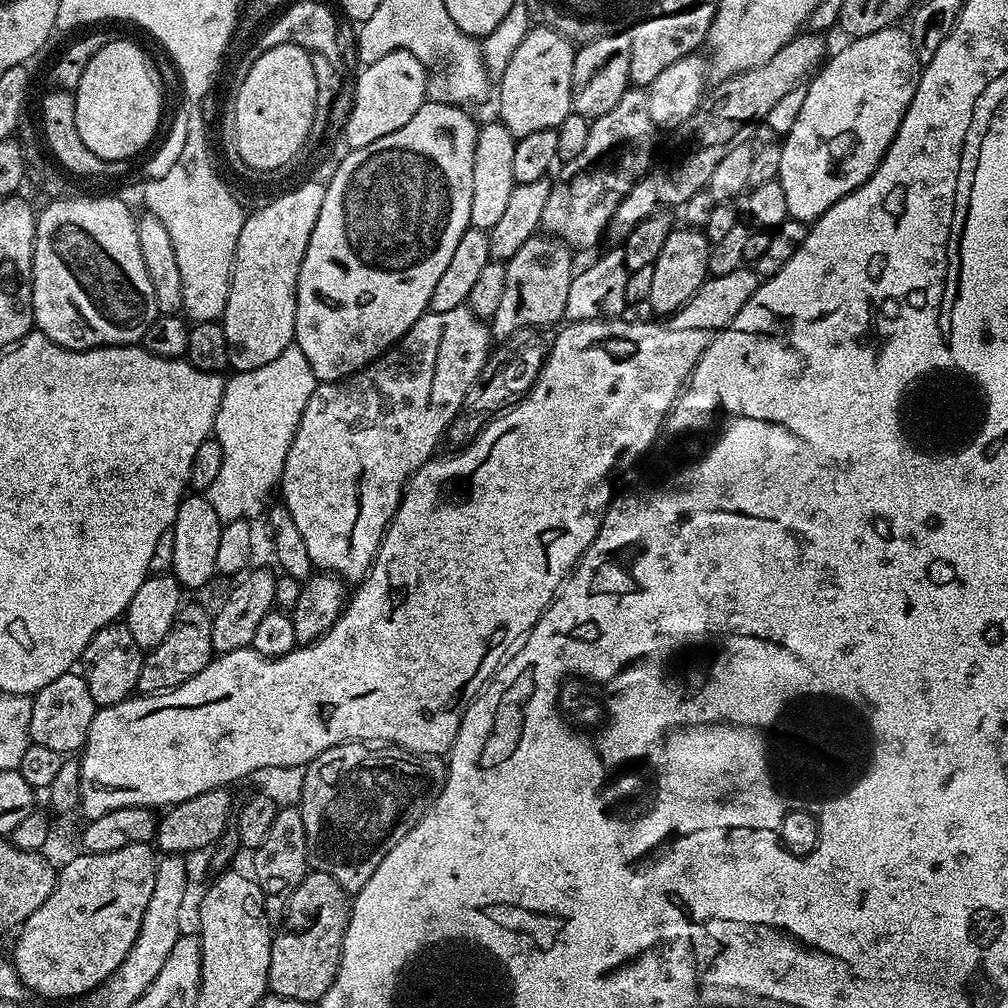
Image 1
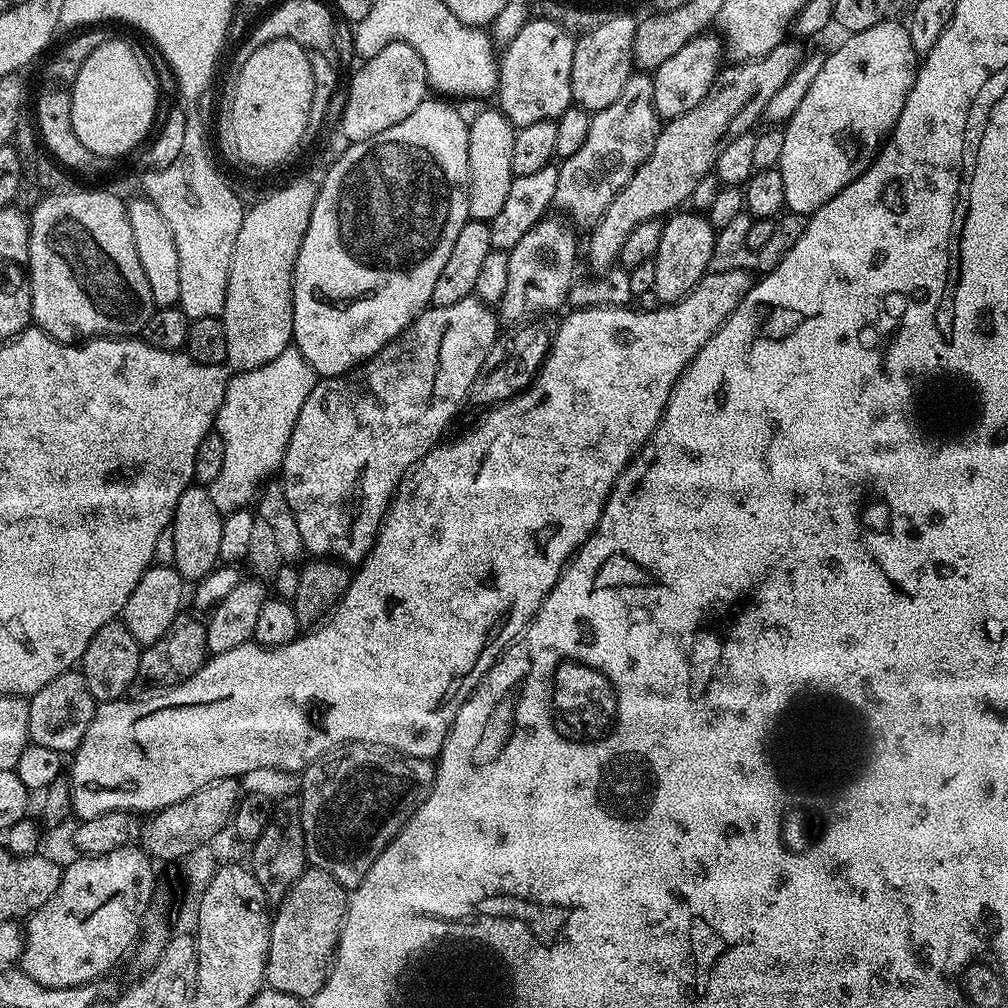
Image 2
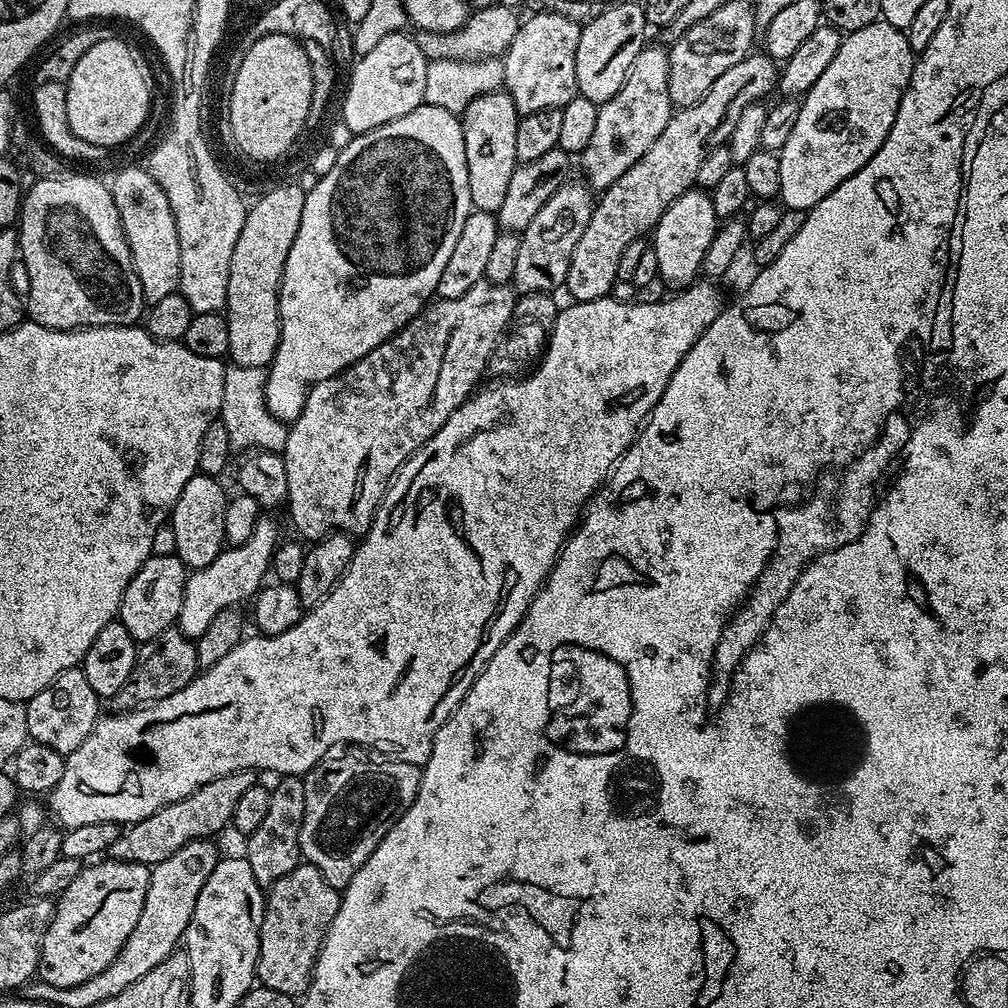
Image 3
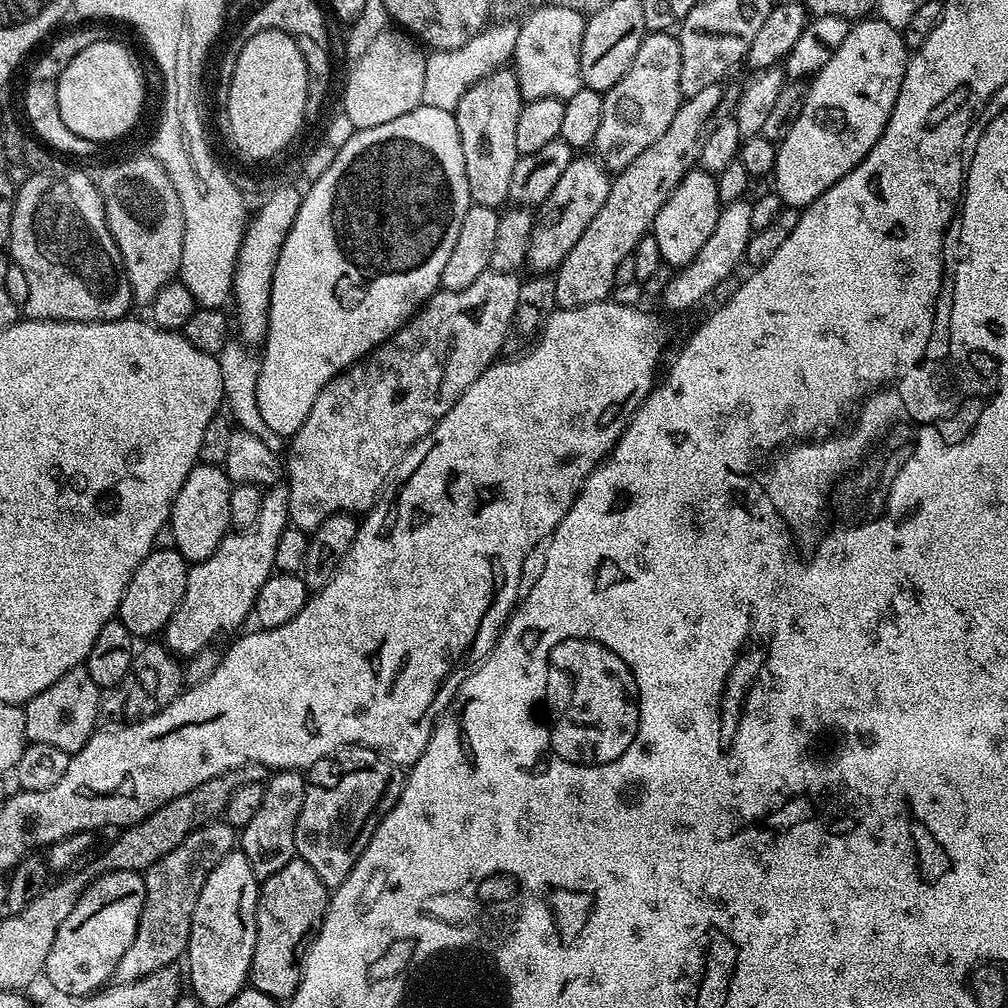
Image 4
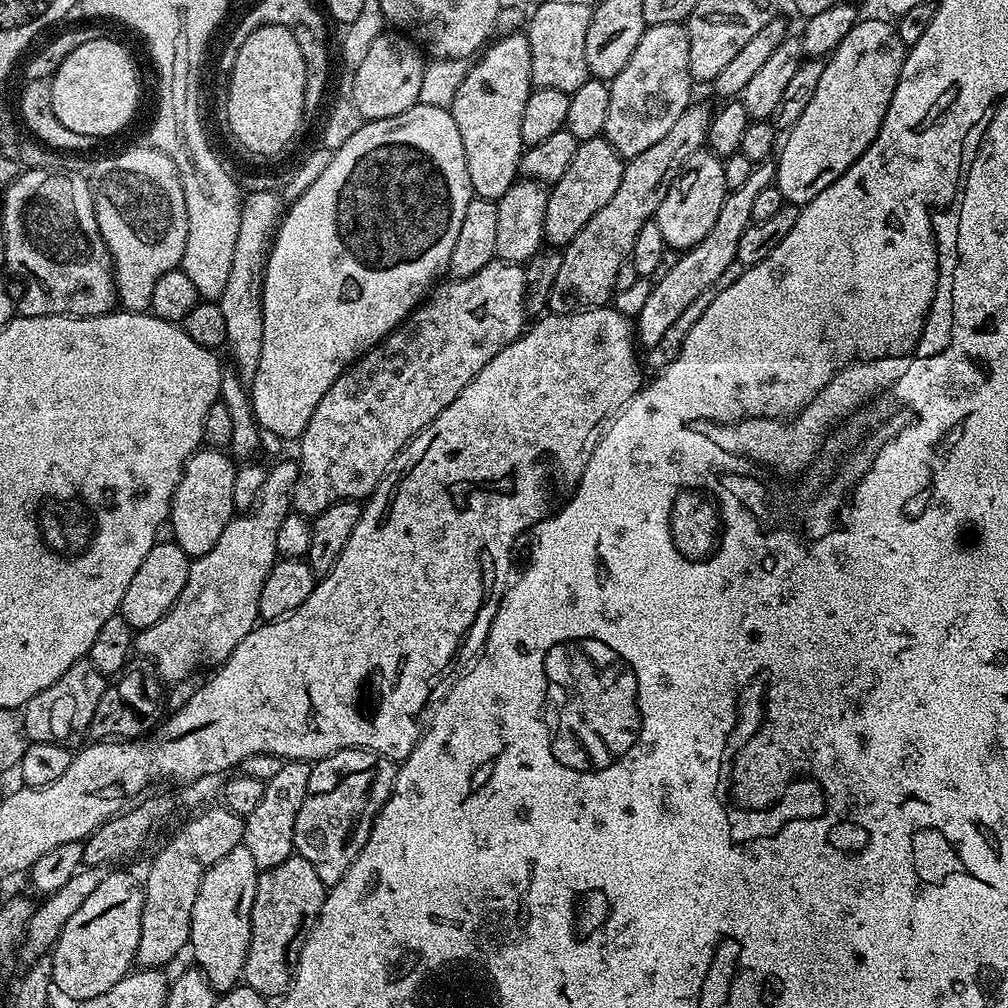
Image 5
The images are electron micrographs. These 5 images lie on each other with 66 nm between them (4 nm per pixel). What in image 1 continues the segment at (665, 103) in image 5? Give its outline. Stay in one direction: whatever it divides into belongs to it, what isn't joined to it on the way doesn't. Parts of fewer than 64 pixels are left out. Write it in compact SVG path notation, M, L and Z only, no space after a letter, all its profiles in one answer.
M629 87L618 106L614 106L610 114L602 114L591 121L591 126L586 146L582 146L582 154L559 165L560 173L558 168L540 218L543 231L572 250L592 248L600 239L605 239L614 210L618 210L618 202L626 198L628 191L648 171L654 160L654 125L648 119L643 87Z

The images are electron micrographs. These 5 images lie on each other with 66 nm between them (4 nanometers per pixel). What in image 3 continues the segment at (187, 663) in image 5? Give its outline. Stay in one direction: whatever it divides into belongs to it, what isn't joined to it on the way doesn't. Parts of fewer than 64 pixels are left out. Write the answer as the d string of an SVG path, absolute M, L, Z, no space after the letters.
M261 518L256 524L254 534L241 544L225 547L204 568L191 573L184 591L184 605L180 611L178 628L185 636L199 638L206 634L214 618L225 615L235 609L243 600L251 601L265 583L264 575L269 575L272 567L272 555L278 543L276 524L268 518Z

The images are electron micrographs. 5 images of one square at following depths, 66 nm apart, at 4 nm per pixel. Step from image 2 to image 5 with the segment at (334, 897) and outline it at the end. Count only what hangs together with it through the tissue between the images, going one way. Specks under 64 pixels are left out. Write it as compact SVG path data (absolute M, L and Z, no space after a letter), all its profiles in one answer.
M295 854L257 875L254 906L250 910L250 946L242 977L247 988L265 998L283 997L292 982L300 951L320 917L325 895L326 885L318 878L314 866Z

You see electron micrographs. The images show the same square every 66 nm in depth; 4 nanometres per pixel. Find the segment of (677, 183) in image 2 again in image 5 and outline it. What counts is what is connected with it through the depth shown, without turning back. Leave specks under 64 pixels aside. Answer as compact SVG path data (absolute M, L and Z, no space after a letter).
M699 102L689 104L682 118L670 126L670 131L662 139L625 163L622 182L618 182L614 198L610 198L610 202L606 202L606 206L602 206L602 210L578 230L569 244L563 245L561 266L547 299L549 313L569 316L605 307L613 299L618 266L631 257L638 230L655 217L658 206L662 206L662 198L666 198L666 190L670 190L677 176L684 171L686 158L705 147L709 119L710 108Z

